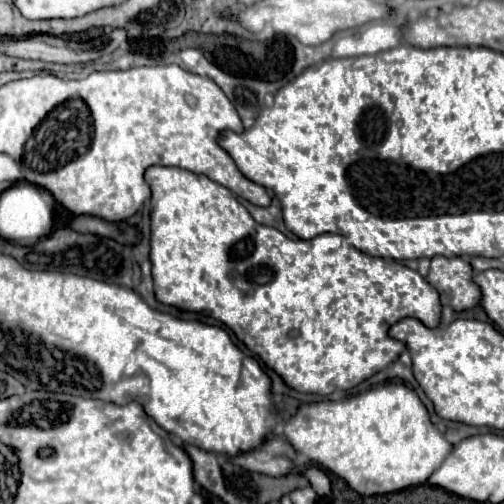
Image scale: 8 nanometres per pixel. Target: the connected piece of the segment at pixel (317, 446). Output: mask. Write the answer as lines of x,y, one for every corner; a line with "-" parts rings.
402,383
380,385
344,401
320,401
302,405
298,413
286,421
284,433
298,453
346,479
346,483
360,495
380,495
422,485
454,449
452,443
446,441
444,433
438,431
430,421
428,409
420,397

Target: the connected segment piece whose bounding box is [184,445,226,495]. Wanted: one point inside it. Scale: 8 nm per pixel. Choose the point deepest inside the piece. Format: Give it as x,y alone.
208,474

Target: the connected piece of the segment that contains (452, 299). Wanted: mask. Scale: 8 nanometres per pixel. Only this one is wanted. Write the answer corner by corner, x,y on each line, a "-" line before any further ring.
436,255
430,261
426,281
440,293
442,305
450,305
454,311
464,311
478,305
482,293
472,281
472,267
464,257

